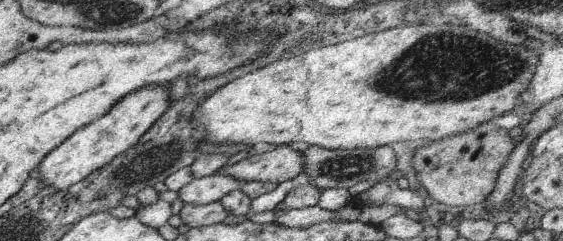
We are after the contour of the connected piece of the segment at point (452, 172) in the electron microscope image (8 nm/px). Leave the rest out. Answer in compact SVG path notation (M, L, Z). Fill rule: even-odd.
M485 122L458 136L436 140L430 146L418 148L412 167L434 201L448 207L466 208L488 199L514 149L507 130Z

